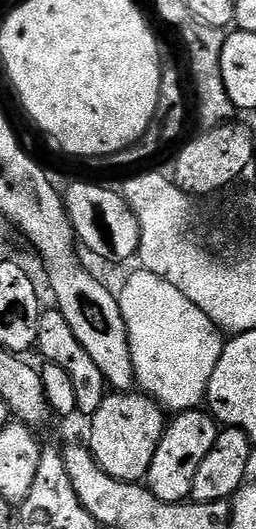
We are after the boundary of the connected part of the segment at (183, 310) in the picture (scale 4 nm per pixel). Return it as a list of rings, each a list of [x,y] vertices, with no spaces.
[[[138,268],[122,284],[117,304],[125,325],[136,385],[166,411],[200,407],[209,373],[221,355],[222,331],[183,296],[176,284],[167,284],[167,280],[144,268]]]

